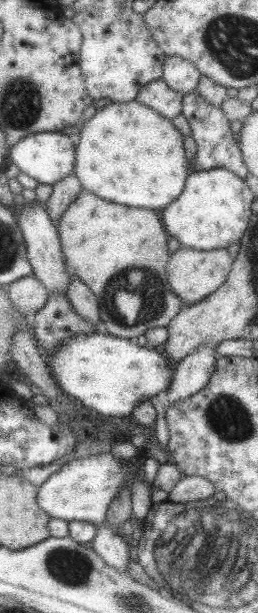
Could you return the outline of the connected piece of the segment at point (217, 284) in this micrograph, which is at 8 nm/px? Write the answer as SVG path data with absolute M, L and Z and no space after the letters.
M180 247L173 252L165 269L166 284L175 292L181 300L185 301L185 307L205 300L225 283L229 272L232 270L235 257L227 252L227 248L209 251L197 251L188 247Z

